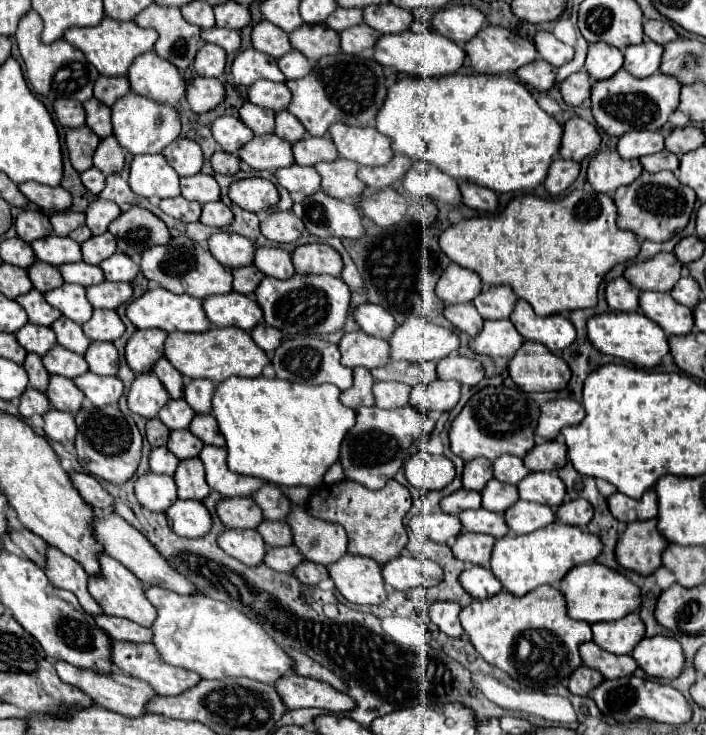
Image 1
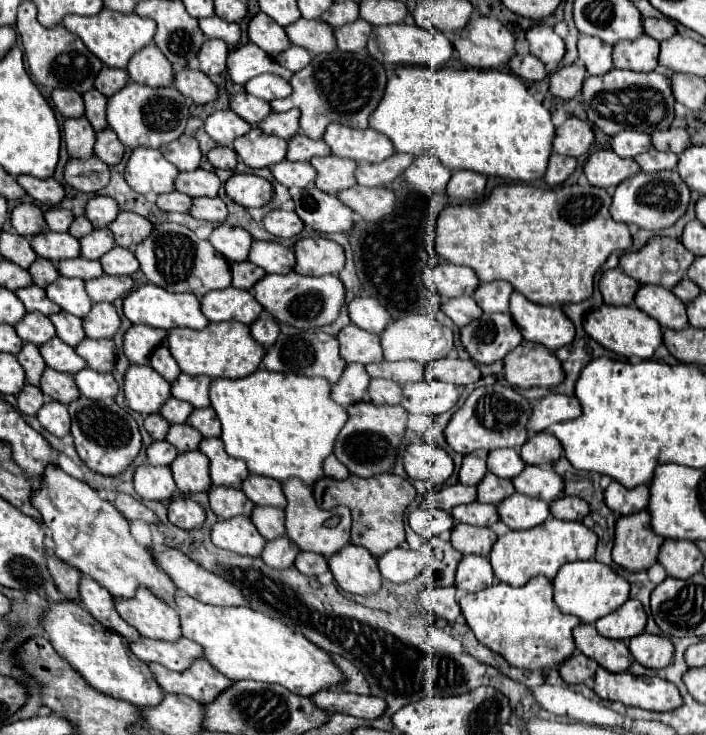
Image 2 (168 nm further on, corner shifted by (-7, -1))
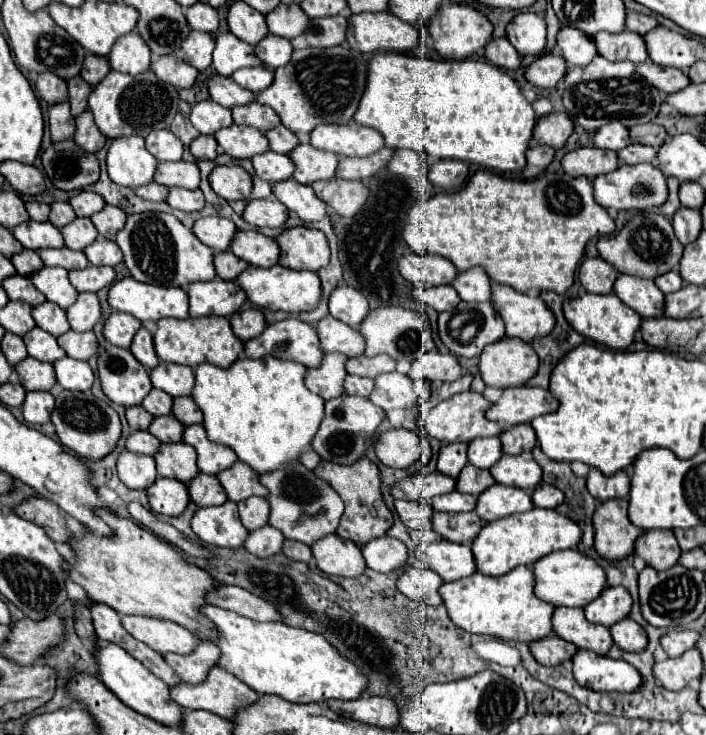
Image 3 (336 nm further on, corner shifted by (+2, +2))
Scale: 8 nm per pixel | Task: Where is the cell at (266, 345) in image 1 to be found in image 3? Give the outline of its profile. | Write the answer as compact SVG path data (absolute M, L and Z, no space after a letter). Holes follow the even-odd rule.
M248 308L248 310L234 312L234 316L230 316L230 324L232 324L234 334L242 342L246 342L246 340L262 334L264 328L266 328L264 314L260 310L256 310L256 308Z

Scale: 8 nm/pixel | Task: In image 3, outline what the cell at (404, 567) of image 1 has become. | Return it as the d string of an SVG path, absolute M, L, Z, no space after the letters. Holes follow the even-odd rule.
M382 536L366 542L366 546L360 548L362 556L366 560L366 566L376 570L376 572L390 572L394 568L406 566L406 546L392 538L392 536Z

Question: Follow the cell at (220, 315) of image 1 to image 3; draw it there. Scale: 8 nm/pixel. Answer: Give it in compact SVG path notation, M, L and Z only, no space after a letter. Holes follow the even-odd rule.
M216 278L210 282L190 282L188 298L190 316L232 316L244 304L246 294L234 282Z

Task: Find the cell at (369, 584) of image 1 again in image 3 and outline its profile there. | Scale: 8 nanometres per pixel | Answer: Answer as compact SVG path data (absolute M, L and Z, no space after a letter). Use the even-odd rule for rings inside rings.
M338 534L324 536L322 540L316 540L310 548L318 568L330 576L356 578L366 570L360 548L352 540L344 540Z

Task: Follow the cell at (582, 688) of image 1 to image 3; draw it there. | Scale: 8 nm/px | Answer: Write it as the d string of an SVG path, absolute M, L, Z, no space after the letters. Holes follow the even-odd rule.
M552 634L546 640L536 640L534 644L530 644L530 652L542 666L556 666L568 662L574 656L576 646Z

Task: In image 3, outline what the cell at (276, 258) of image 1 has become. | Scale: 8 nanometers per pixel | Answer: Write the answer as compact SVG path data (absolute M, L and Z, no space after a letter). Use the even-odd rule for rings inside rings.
M238 230L230 244L230 252L246 260L248 264L262 268L270 268L278 264L278 256L280 256L280 248L276 240L264 236L258 230L246 230L246 232Z

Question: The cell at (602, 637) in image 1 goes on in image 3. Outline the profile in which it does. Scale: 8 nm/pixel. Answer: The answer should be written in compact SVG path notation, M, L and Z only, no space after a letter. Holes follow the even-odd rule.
M608 586L600 592L596 600L586 604L584 612L590 622L610 628L612 624L628 616L630 606L632 606L632 598L624 586Z

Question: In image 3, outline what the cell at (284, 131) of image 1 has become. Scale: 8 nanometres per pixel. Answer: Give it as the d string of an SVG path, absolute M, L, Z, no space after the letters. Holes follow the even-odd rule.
M256 100L244 106L234 106L232 108L232 118L236 124L244 124L244 126L254 126L260 132L266 132L274 126L280 124L278 114L272 108L266 108L262 104L258 104Z

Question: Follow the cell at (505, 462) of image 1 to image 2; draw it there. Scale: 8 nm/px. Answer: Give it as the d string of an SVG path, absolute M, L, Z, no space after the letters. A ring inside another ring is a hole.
M497 449L489 453L487 469L501 479L515 479L525 469L525 463L517 449Z

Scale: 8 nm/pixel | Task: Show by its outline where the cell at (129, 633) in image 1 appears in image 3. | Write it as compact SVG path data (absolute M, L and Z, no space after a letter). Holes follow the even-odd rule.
M200 642L198 648L188 654L188 656L180 656L180 654L166 654L166 664L174 668L174 672L188 684L198 684L202 680L206 680L206 672L210 672L210 668L214 668L218 664L218 656L222 652L218 652L218 646L214 642Z

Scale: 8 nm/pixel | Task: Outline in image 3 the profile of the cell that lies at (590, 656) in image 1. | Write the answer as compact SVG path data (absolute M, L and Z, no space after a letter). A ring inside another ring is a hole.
M556 608L552 616L552 630L578 648L588 648L596 654L606 654L614 644L610 630L600 624L590 624L582 608Z

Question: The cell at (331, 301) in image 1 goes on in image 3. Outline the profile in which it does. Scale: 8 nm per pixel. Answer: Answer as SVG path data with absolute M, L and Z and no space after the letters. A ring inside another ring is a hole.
M248 266L240 276L238 276L240 288L246 292L248 300L254 302L260 308L270 308L270 310L282 310L282 312L302 312L302 310L312 310L320 302L320 280L318 274L308 272L308 270L292 270L284 266L274 266L274 268L258 268L258 266Z

